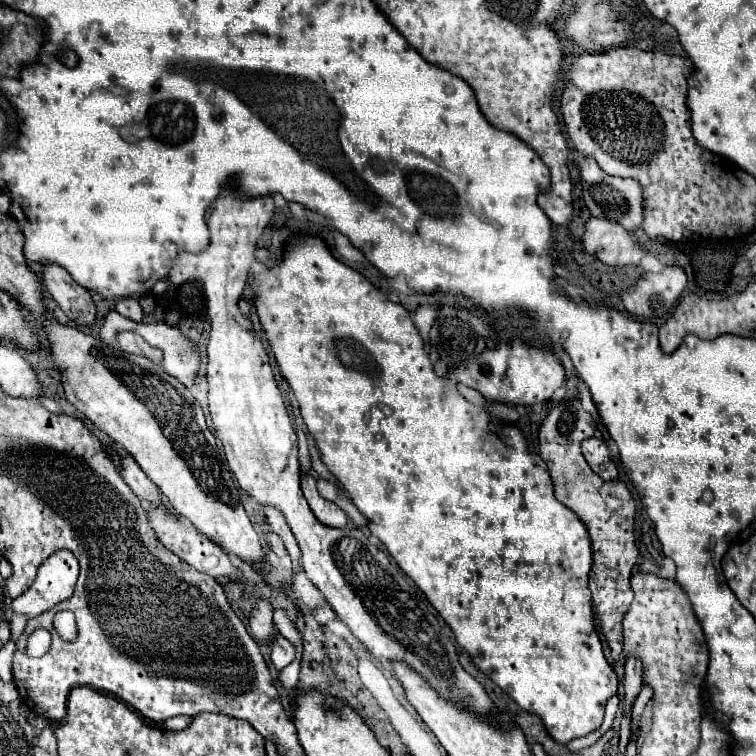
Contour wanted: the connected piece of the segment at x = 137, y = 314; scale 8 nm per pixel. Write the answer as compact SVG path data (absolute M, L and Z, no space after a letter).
M120 298L118 302L116 302L116 310L122 314L122 316L126 316L126 318L130 318L130 320L134 320L134 322L142 322L142 308L140 308L140 304L138 304L138 300L136 298Z

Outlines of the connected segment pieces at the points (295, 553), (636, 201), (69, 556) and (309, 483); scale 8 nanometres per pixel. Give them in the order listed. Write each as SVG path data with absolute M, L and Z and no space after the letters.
M264 506L264 512L266 512L266 518L268 518L270 530L276 532L276 534L284 540L284 544L286 544L286 548L288 548L288 554L290 554L290 558L292 558L292 564L294 564L294 568L298 568L300 548L298 548L298 542L296 542L296 538L294 538L294 534L292 534L288 522L284 520L282 512L280 512L278 508L274 508L274 506Z
M582 158L578 162L580 170L580 186L582 186L582 198L586 208L590 210L592 216L602 216L608 218L610 222L620 222L628 232L636 230L642 224L642 190L636 180L632 178L616 178L608 176L594 158Z
M70 550L54 552L36 574L32 586L18 598L12 600L12 610L34 618L58 602L72 596L78 578L78 560Z
M302 474L302 490L304 490L304 496L310 504L310 510L314 512L314 516L326 524L326 526L332 526L332 528L344 528L348 518L344 514L344 510L340 510L334 502L328 502L324 500L318 490L316 490L316 480L308 474Z

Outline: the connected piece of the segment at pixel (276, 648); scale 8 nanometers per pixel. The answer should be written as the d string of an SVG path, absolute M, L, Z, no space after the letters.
M276 632L272 638L272 664L274 664L274 668L282 670L292 660L294 660L294 646L282 634Z

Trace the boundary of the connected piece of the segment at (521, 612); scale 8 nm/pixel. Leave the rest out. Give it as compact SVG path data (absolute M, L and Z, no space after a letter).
M298 236L286 244L286 254L280 264L272 266L272 270L258 274L250 288L256 298L256 312L262 324L262 330L268 336L276 362L284 380L294 390L294 396L300 404L300 414L308 432L312 434L318 452L322 454L322 462L328 470L338 478L344 490L350 494L350 500L360 510L360 514L370 520L370 532L386 546L396 564L416 582L416 586L426 594L428 602L438 610L444 622L456 636L456 642L462 650L466 650L480 672L484 672L494 684L498 684L516 704L524 710L542 718L548 734L556 738L556 742L568 744L574 738L586 736L602 726L604 720L604 704L616 694L618 678L614 668L608 664L602 652L602 642L594 628L592 616L592 596L588 588L588 574L592 564L592 548L586 526L568 510L564 504L556 502L552 490L552 478L544 466L544 460L536 454L530 454L524 434L512 424L496 424L490 414L478 406L468 402L458 394L456 386L446 378L438 378L434 374L432 362L424 350L424 340L414 326L408 310L400 304L394 304L386 298L386 294L378 292L362 274L338 262L324 240L312 236Z

